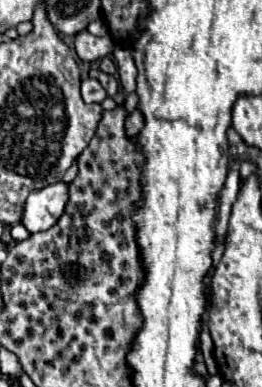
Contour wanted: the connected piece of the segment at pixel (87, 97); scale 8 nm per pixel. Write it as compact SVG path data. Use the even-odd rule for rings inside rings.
M85 78L85 80L81 82L81 96L83 96L83 100L85 100L87 104L91 104L91 102L103 102L103 100L107 98L107 92L105 92L105 88L99 84L99 80L95 80L95 78Z

